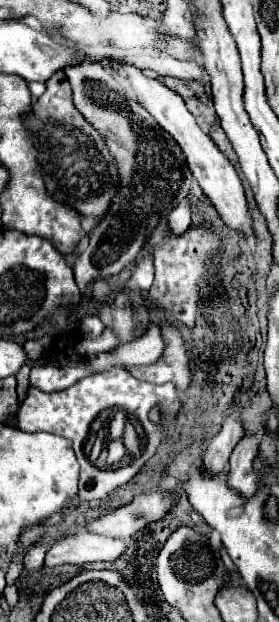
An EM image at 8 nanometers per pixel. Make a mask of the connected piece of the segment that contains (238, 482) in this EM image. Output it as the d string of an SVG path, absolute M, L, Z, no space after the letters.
M255 436L243 438L235 446L229 460L227 486L243 498L249 498L257 492L257 474L253 472L253 458L257 456L257 444L259 442Z

